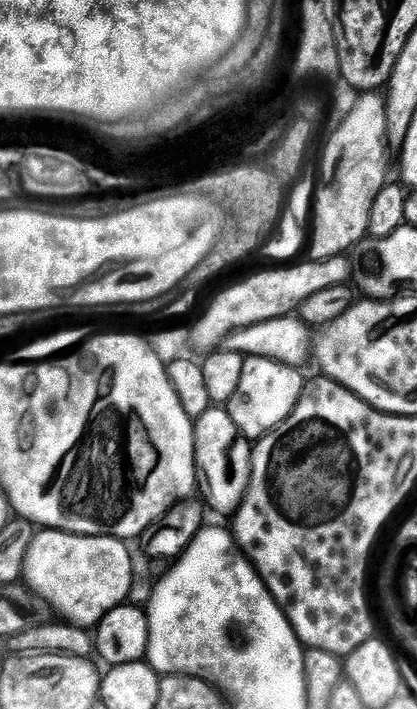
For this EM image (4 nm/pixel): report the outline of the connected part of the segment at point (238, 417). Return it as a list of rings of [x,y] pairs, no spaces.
[[[250,356],[245,359],[238,390],[234,390],[234,398],[230,398],[226,406],[230,418],[234,418],[234,426],[238,426],[243,436],[253,442],[259,440],[296,409],[296,403],[306,387],[306,380],[300,377],[300,373],[299,367],[279,364],[265,357]]]

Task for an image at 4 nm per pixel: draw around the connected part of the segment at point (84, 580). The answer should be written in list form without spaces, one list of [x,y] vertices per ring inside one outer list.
[[[40,530],[35,533],[25,558],[23,579],[48,604],[61,612],[67,623],[95,626],[110,610],[125,603],[132,592],[132,552],[127,543],[113,536],[75,536],[72,532]]]

